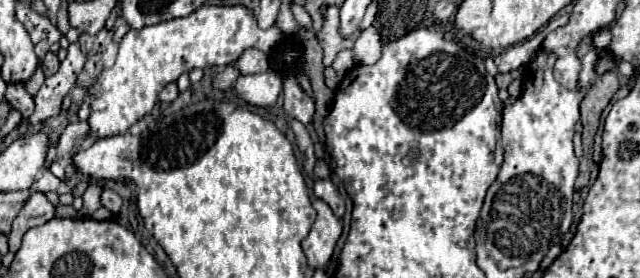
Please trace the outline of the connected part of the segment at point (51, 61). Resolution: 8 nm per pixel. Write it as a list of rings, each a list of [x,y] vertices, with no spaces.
[[[47,52],[47,56],[45,56],[45,58],[43,58],[43,62],[41,62],[41,68],[43,68],[45,76],[55,74],[55,72],[59,70],[59,60],[57,60],[57,56],[55,56],[53,52]]]

